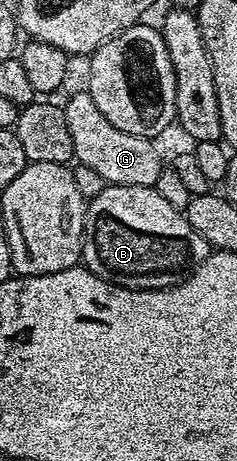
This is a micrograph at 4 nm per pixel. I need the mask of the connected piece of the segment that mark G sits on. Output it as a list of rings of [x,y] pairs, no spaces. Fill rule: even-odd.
[[[88,92],[77,93],[69,102],[64,102],[67,128],[71,130],[73,156],[77,165],[91,167],[91,171],[103,175],[106,185],[122,185],[123,187],[156,186],[163,168],[161,153],[148,137],[127,135],[127,131],[119,131],[95,107]]]

